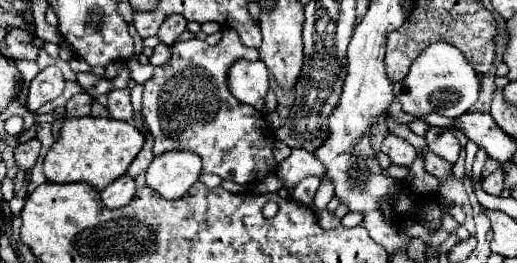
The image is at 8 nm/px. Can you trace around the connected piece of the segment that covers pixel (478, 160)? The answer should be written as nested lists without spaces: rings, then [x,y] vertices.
[[[479,148],[472,167],[473,178],[477,181],[480,181],[482,178],[482,171],[484,164],[488,158],[487,153],[482,148]]]

